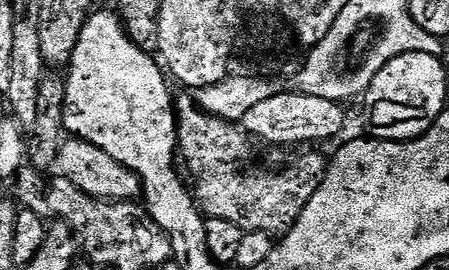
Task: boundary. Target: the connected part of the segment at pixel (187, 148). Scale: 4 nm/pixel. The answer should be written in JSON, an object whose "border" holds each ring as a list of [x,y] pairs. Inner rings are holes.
{"border":[[[197,108],[190,109],[183,111],[181,123],[176,123],[175,146],[180,161],[182,158],[193,173],[193,201],[201,204],[206,198],[213,206],[229,206],[229,222],[243,231],[277,236],[288,230],[317,191],[319,172],[326,169],[326,159],[313,154],[286,170],[241,170],[241,162],[249,158],[250,139],[232,121],[213,117]]]}

